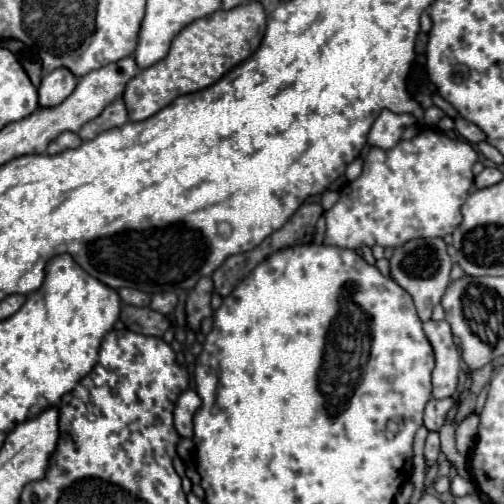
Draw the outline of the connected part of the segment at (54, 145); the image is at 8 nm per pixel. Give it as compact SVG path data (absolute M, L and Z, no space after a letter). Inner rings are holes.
M64 132L54 142L50 142L48 154L58 154L58 152L64 152L68 148L78 148L80 144L82 144L82 140L74 132Z

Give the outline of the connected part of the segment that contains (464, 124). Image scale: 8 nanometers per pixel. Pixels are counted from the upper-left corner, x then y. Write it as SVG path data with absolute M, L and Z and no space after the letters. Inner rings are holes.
M454 118L454 124L456 124L456 132L458 132L464 140L468 140L470 144L478 144L480 140L486 138L484 132L482 132L476 124L472 124L472 122L464 120L464 118Z

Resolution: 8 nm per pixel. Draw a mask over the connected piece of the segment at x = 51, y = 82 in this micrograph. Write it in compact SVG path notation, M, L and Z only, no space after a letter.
M58 68L54 72L48 72L42 78L42 84L38 88L40 106L56 106L62 100L70 96L70 92L76 88L78 78L68 68Z

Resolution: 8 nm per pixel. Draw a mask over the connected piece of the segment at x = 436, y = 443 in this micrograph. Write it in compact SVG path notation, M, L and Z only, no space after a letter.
M430 432L428 438L426 438L426 448L424 448L426 464L432 466L438 460L438 454L440 454L440 434L438 432Z

